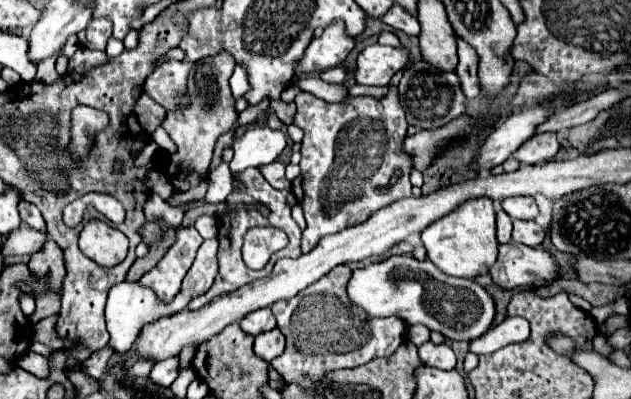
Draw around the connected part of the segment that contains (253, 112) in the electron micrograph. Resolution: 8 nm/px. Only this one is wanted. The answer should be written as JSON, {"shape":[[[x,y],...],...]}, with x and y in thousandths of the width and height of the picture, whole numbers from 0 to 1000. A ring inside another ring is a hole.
{"shape":[[[407,258],[407,263],[395,263],[382,288],[379,288],[379,303],[372,318],[379,313],[391,313],[391,308],[401,308],[410,288],[417,288],[420,278],[426,273],[426,258]]]}

